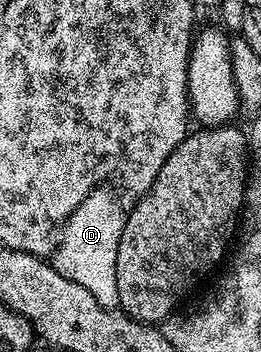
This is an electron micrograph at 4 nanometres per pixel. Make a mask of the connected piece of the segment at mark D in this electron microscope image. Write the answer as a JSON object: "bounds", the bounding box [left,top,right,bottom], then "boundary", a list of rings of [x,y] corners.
{"bounds":[53,186,127,309],"boundary":[[[107,186],[95,188],[87,195],[85,202],[73,210],[71,217],[63,224],[53,249],[53,263],[57,274],[65,274],[69,282],[85,286],[85,290],[89,290],[89,294],[93,294],[101,306],[118,309],[117,246],[121,242],[127,212],[109,189]]]}

